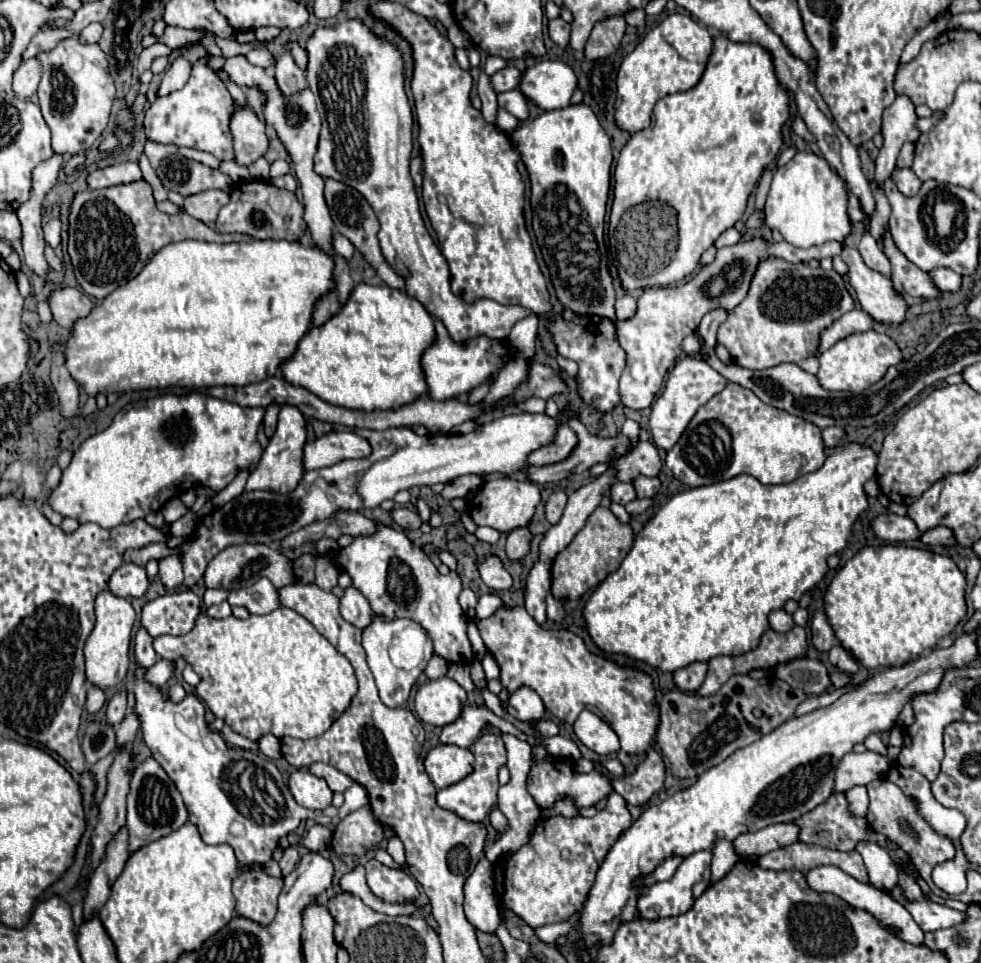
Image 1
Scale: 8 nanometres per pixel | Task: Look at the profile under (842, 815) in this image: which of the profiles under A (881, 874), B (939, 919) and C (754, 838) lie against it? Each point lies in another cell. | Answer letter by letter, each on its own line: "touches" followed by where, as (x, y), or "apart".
A: touches (886, 852)
B: touches (915, 901)
C: touches (798, 829)

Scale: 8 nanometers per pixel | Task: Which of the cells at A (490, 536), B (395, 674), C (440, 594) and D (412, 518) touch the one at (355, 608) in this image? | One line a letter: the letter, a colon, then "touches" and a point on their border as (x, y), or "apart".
A: apart
B: touches (370, 623)
C: touches (364, 598)
D: apart

